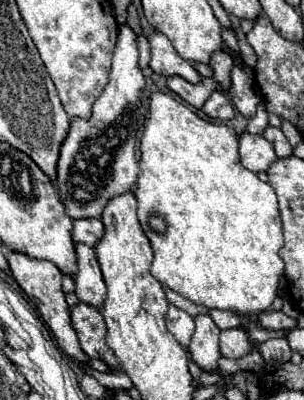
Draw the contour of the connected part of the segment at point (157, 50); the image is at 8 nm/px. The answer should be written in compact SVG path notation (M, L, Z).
M153 33L149 37L149 43L151 43L151 63L149 63L149 67L155 73L165 75L165 77L179 75L189 83L201 83L201 75L195 71L195 67L189 61L179 57L179 53L173 49L171 41L165 35Z

